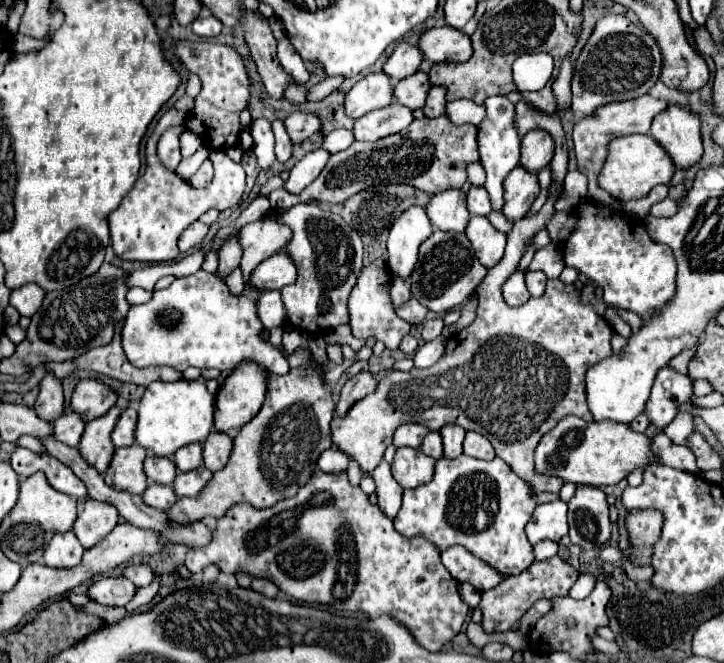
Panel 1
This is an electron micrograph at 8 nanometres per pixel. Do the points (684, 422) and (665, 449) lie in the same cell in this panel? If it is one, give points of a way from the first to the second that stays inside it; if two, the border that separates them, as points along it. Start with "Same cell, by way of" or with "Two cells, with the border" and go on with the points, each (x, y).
Two cells, with the border (664, 431), (664, 434), (674, 444), (689, 448)

